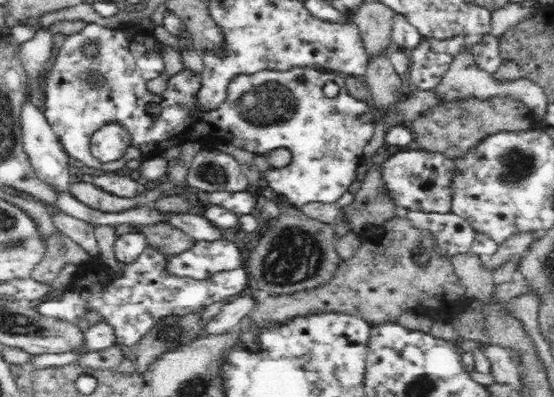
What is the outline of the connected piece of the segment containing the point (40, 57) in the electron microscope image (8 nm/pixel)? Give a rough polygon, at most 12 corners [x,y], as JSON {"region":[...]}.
{"region":[[46,29],[19,49],[29,83],[51,59],[55,36]]}

